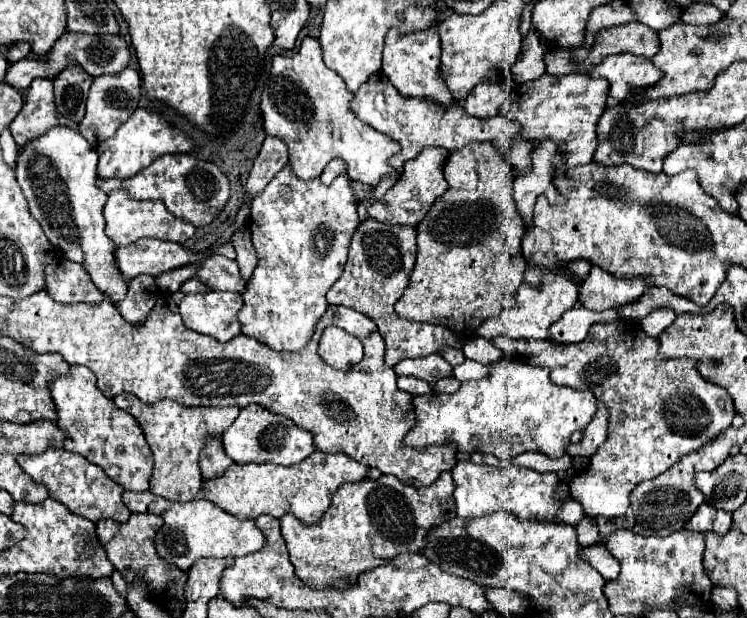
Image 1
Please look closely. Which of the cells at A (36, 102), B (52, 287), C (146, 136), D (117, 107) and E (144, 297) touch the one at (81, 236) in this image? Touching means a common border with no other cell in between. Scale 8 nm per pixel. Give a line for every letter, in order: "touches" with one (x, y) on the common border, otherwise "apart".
A: touches (38, 136)
B: touches (86, 271)
C: touches (97, 162)
D: touches (87, 141)
E: touches (125, 293)

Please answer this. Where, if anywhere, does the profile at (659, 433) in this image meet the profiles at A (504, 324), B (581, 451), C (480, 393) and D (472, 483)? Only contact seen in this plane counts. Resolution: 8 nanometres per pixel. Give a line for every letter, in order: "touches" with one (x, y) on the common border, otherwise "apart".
A: touches (519, 338)
B: touches (607, 427)
C: touches (555, 383)
D: touches (580, 505)

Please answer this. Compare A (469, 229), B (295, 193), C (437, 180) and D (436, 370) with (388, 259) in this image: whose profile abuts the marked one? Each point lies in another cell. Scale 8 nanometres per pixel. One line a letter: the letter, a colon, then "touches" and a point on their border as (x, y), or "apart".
A: touches (406, 287)
B: touches (344, 266)
C: touches (389, 223)
D: touches (414, 357)

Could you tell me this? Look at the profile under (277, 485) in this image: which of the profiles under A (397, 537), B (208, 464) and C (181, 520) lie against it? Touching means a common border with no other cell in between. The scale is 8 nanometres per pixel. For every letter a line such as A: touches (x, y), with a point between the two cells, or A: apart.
A: touches (326, 508)
B: touches (220, 475)
C: touches (224, 510)

